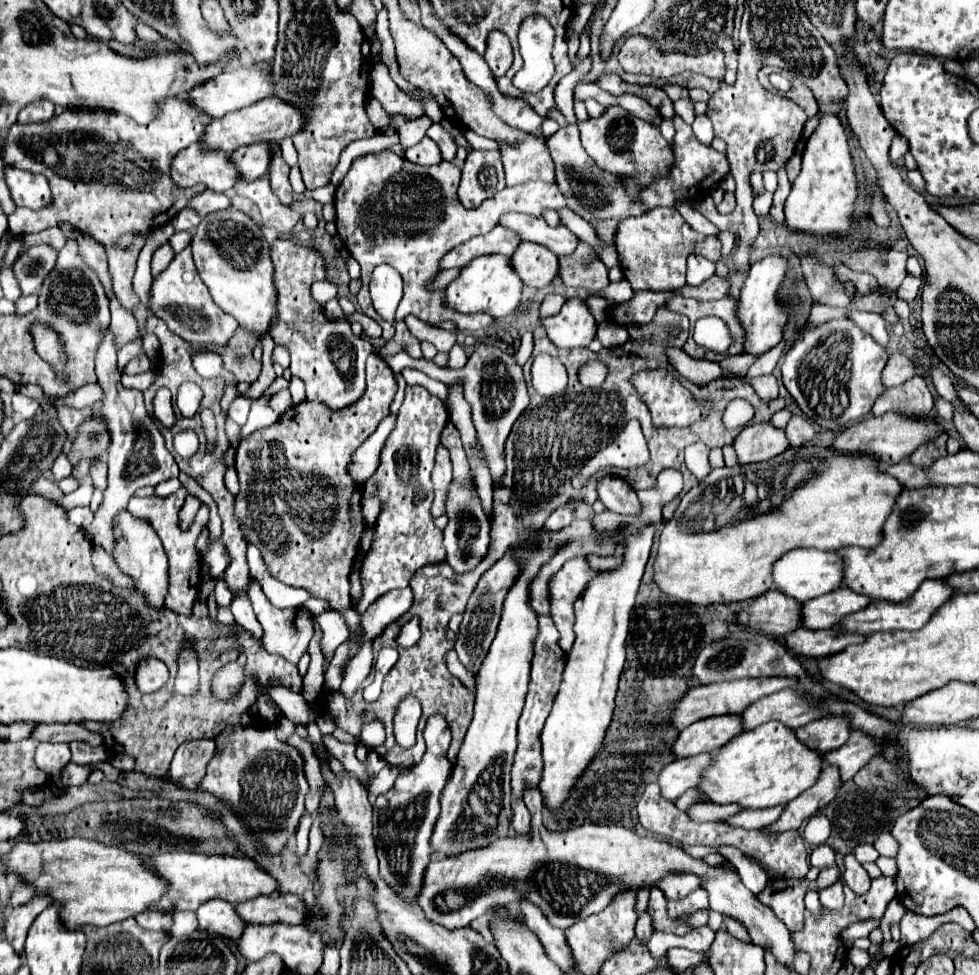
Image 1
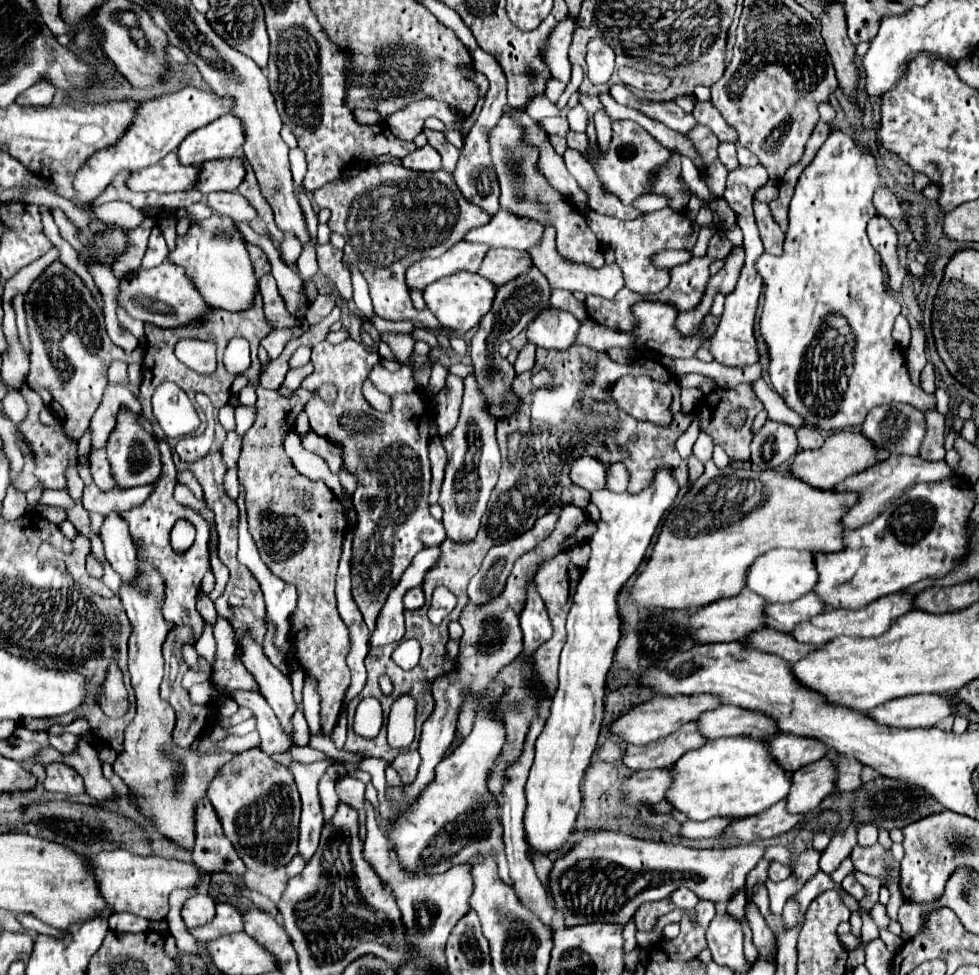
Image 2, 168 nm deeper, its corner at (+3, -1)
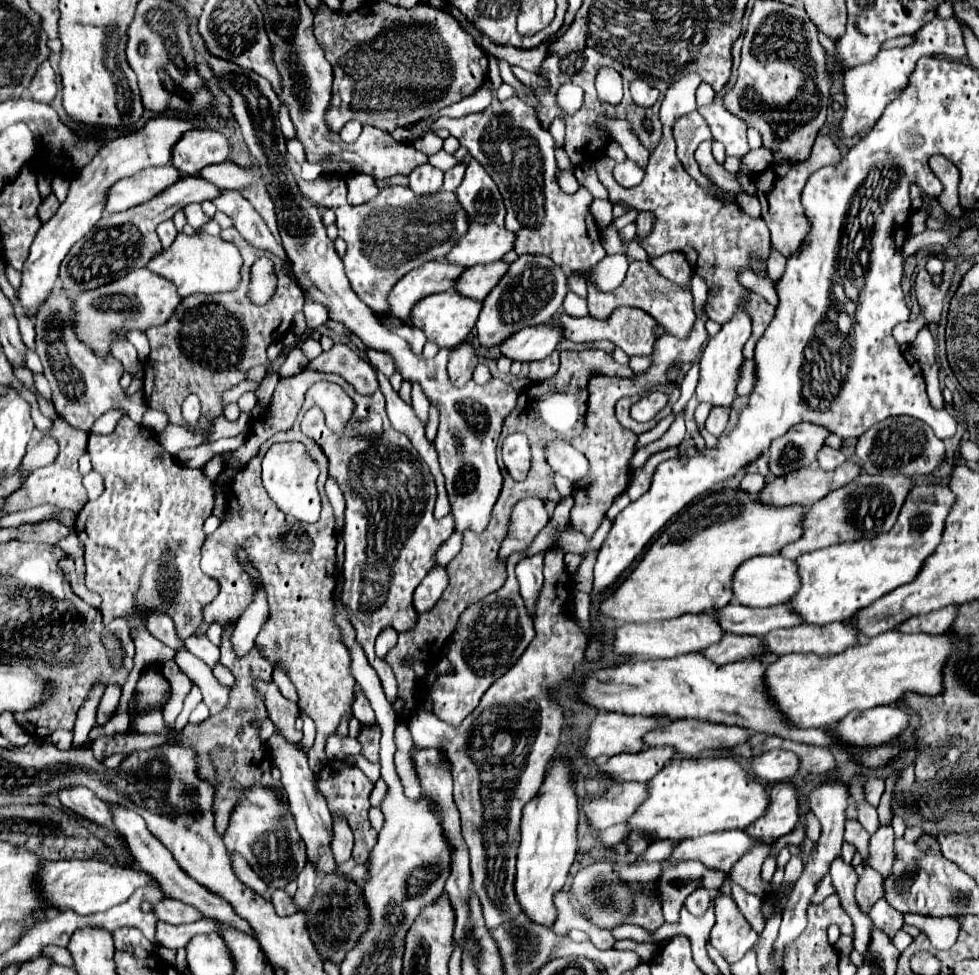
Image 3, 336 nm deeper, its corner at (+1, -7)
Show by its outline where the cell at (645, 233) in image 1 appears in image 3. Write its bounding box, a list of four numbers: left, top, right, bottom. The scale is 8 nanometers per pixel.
[636,212,656,242]

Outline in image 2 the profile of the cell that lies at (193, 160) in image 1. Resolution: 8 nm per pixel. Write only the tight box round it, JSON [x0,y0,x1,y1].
[126,152,198,192]

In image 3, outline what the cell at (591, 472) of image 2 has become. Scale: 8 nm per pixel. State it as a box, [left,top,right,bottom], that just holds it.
[546,442,588,482]

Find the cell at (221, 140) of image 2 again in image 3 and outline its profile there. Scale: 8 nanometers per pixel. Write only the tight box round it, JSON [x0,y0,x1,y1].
[172,128,230,176]

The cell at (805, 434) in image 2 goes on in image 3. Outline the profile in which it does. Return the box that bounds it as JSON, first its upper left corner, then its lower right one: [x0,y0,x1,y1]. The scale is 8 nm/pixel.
[816,446,844,470]

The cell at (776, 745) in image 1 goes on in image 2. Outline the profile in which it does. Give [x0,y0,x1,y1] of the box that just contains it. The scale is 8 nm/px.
[664,738,790,820]

